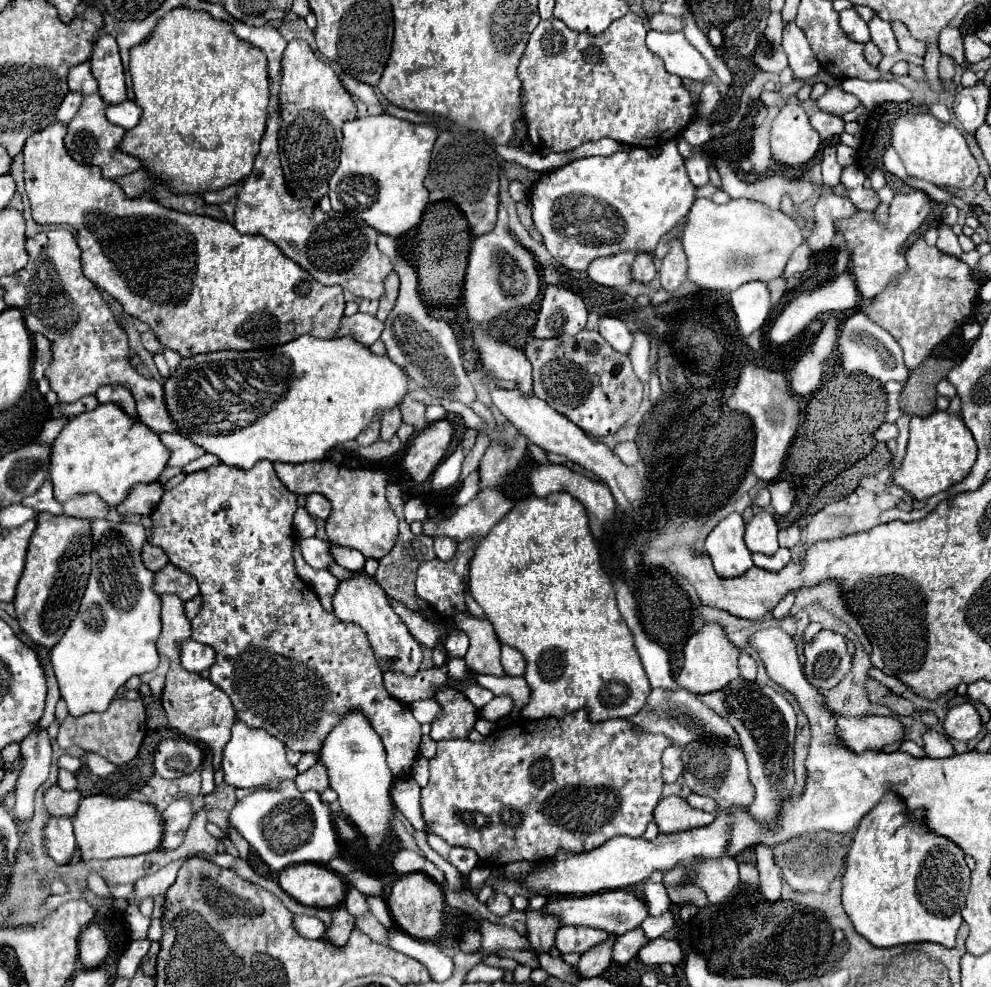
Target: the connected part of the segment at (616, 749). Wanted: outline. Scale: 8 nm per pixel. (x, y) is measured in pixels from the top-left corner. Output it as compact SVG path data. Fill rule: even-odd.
M580 709L580 711L576 711L572 715L566 715L566 717L550 717L550 719L542 719L542 721L518 719L508 727L500 727L498 731L494 731L482 743L472 743L468 739L438 741L438 751L430 759L430 783L428 783L428 787L422 789L422 811L424 811L428 833L436 833L452 845L474 849L476 855L480 857L480 861L484 861L488 865L496 865L496 867L502 867L502 865L508 865L508 863L514 863L514 861L534 863L536 859L552 857L554 851L558 851L558 847L564 847L564 849L570 849L570 851L588 851L592 847L598 847L600 843L606 843L606 839L612 839L616 835L642 837L642 833L646 831L646 825L654 819L654 815L652 815L654 807L662 799L664 781L662 781L662 775L660 775L660 771L662 771L660 755L670 745L672 743L668 743L664 739L664 735L636 733L632 729L632 725L626 723L626 719L608 719L608 721L602 721L602 723L592 723L588 719L586 709ZM480 815L488 817L488 821L484 825L476 823L476 817L480 817Z

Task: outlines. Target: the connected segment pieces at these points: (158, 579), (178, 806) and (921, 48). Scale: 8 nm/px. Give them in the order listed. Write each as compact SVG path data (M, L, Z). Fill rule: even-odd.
M168 563L166 567L162 567L154 575L152 589L156 593L178 595L182 601L194 599L198 595L198 587L196 587L194 579L190 575L184 575L184 571L180 571L178 567L172 567L172 563Z
M174 799L166 811L162 811L162 821L164 821L164 831L162 831L162 841L160 841L160 851L176 849L184 835L186 829L192 821L192 803L188 799Z
M892 21L892 29L894 29L894 35L896 35L896 39L898 39L900 51L904 51L906 55L924 57L924 53L926 53L926 43L914 39L914 37L910 35L908 27L904 27L904 23L900 23L900 21Z

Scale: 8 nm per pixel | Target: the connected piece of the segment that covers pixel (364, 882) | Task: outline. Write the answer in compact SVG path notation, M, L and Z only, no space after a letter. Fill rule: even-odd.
M352 871L348 875L344 875L344 881L352 887L356 887L360 893L364 895L374 895L374 897L382 897L382 883L376 877L370 877L362 871Z

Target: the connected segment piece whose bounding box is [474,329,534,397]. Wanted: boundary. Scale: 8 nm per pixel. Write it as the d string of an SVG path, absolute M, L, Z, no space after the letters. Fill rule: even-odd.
M478 329L474 333L474 343L480 351L486 373L496 379L508 379L518 385L518 391L524 397L532 397L532 367L524 351L510 347L506 343L494 341L486 331Z

